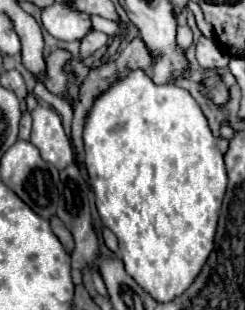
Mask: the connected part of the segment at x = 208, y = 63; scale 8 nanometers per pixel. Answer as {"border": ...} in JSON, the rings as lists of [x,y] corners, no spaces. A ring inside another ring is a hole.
{"border":[[[202,37],[196,45],[196,59],[202,69],[214,69],[214,67],[228,65],[228,53],[222,51],[216,39],[206,39],[206,37]]]}

